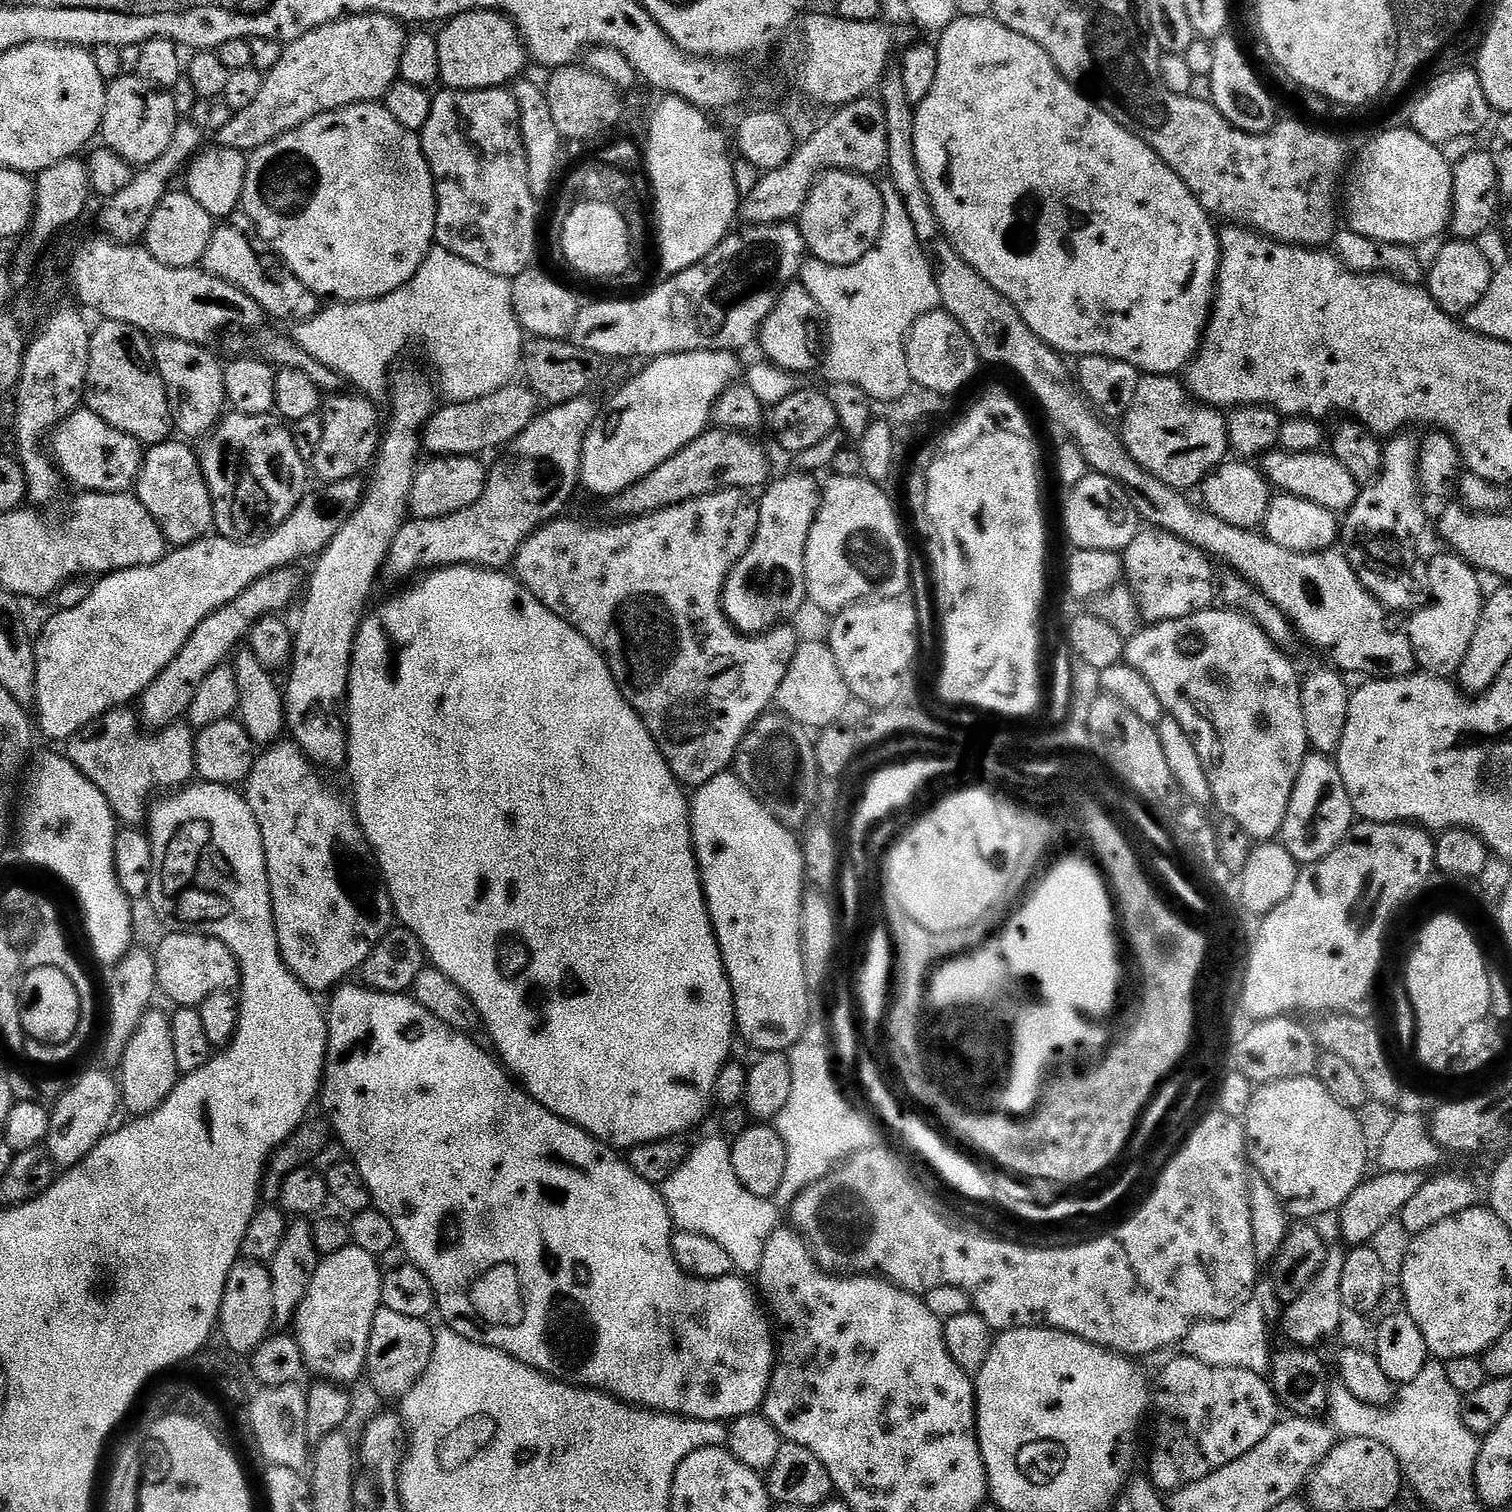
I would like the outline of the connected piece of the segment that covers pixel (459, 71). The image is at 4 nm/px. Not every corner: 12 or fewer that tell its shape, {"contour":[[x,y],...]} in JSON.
{"contour":[[498,12],[455,17],[439,33],[452,90],[500,90],[526,45]]}

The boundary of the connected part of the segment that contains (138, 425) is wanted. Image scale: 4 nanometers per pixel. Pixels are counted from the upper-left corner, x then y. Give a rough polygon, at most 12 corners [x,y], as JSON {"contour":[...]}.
{"contour":[[101,319],[91,411],[163,445],[174,409],[149,337]]}

